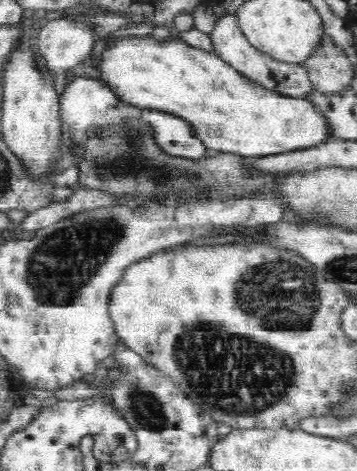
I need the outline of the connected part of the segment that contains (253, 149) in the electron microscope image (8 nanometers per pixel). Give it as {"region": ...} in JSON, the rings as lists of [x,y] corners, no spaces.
{"region":[[[125,37],[119,39],[113,48],[105,49],[104,58],[99,68],[102,72],[101,79],[109,82],[109,86],[115,90],[115,94],[119,94],[119,98],[122,98],[123,101],[128,101],[133,105],[139,105],[139,107],[163,109],[163,111],[173,113],[173,115],[181,117],[189,122],[191,127],[193,127],[194,135],[205,143],[208,152],[225,150],[232,151],[233,153],[241,153],[243,156],[248,156],[249,158],[262,158],[265,156],[274,156],[287,152],[316,148],[318,145],[326,144],[326,141],[335,140],[334,135],[332,135],[333,128],[331,128],[331,122],[327,120],[327,115],[323,114],[323,110],[321,110],[312,99],[307,99],[306,97],[289,97],[270,91],[263,87],[263,85],[243,76],[241,72],[235,70],[230,64],[227,64],[227,61],[223,61],[220,56],[214,53],[208,53],[203,49],[192,47],[183,40],[171,39],[165,43],[155,43],[151,38]]]}

